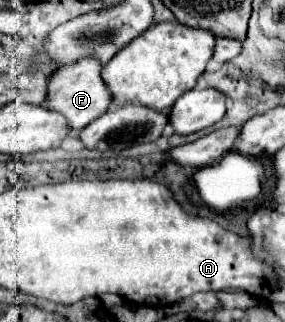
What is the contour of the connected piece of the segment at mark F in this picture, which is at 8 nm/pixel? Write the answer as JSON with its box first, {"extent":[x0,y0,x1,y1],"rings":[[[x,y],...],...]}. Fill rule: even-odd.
{"extent":[43,58,111,134],"rings":[[[85,58],[85,60],[79,60],[71,66],[59,68],[49,78],[47,98],[45,98],[43,106],[47,110],[55,110],[57,114],[63,114],[67,118],[69,130],[75,130],[75,134],[79,130],[83,130],[83,126],[87,126],[87,122],[93,122],[95,118],[99,118],[111,104],[111,94],[101,80],[101,68],[103,66],[99,62]]]}

